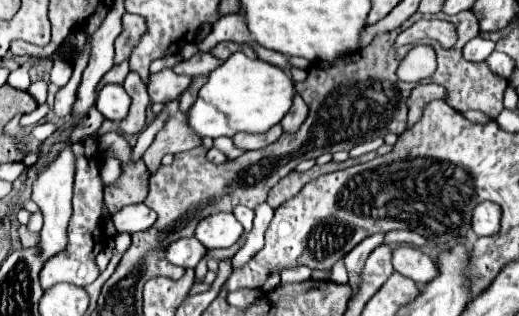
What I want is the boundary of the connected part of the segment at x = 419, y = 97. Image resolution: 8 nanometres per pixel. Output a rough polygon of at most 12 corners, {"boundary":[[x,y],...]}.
{"boundary":[[419,84],[409,96],[406,129],[417,124],[431,100],[447,100],[439,84]]}

